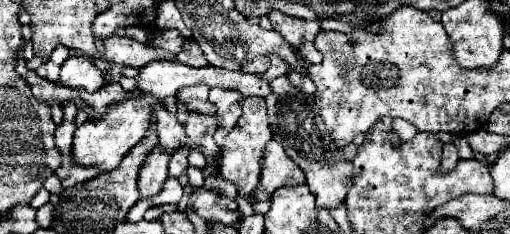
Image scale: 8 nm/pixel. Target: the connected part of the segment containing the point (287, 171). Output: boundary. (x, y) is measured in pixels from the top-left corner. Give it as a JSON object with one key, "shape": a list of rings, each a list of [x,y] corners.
{"shape":[[[267,142],[261,158],[261,176],[255,188],[255,200],[269,200],[277,188],[297,184],[305,184],[303,170],[293,160],[287,160],[279,142]]]}

